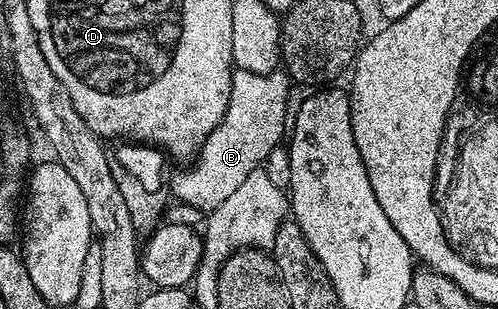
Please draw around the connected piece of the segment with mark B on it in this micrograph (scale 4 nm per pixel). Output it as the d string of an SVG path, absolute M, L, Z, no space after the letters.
M234 69L227 112L201 145L193 168L179 171L174 178L172 175L172 197L190 202L197 210L210 212L233 195L251 172L262 169L271 150L282 145L287 134L285 113L289 110L289 86L291 79L284 72L260 74Z

